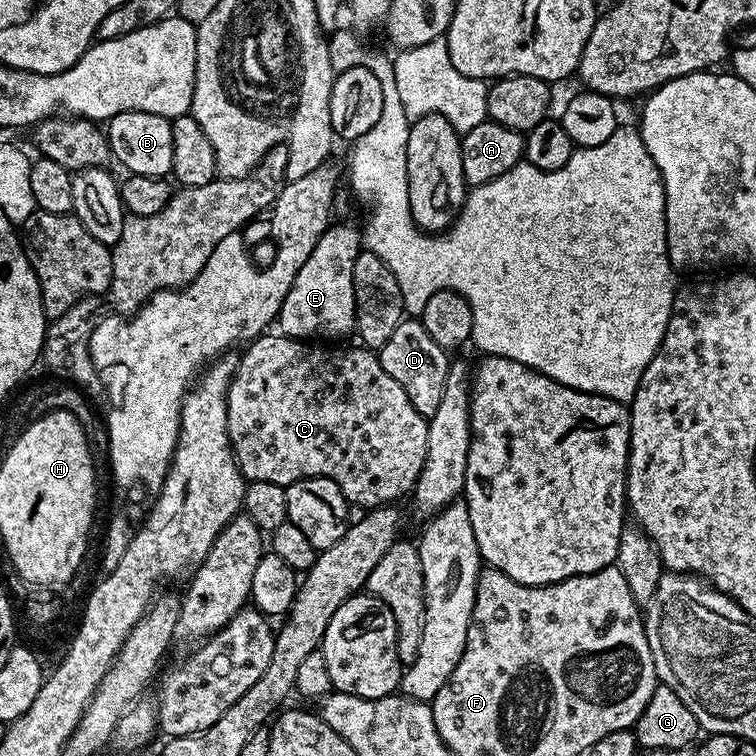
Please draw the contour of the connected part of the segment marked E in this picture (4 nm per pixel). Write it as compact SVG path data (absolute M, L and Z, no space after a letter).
M333 223L318 238L314 250L310 250L310 258L302 262L298 274L294 278L294 286L286 294L280 307L278 317L279 331L291 336L293 340L312 342L319 338L324 342L332 342L335 336L351 333L356 327L356 307L354 306L354 262L362 250L362 232L352 224Z

